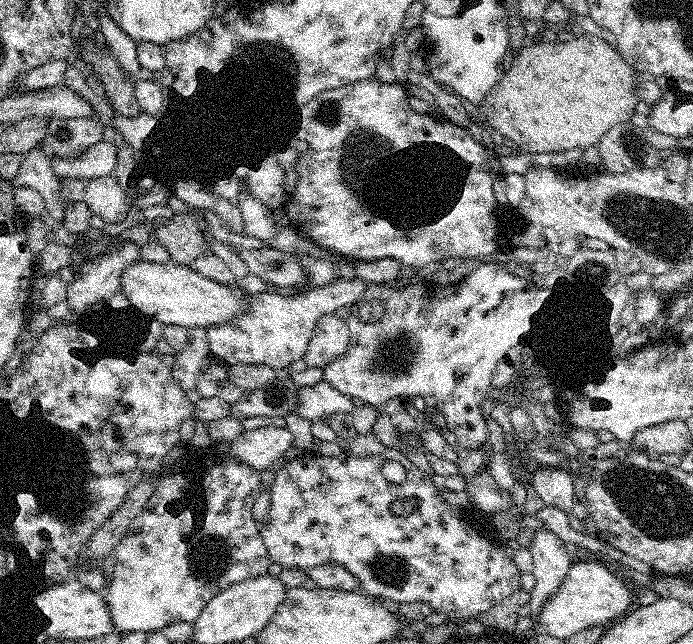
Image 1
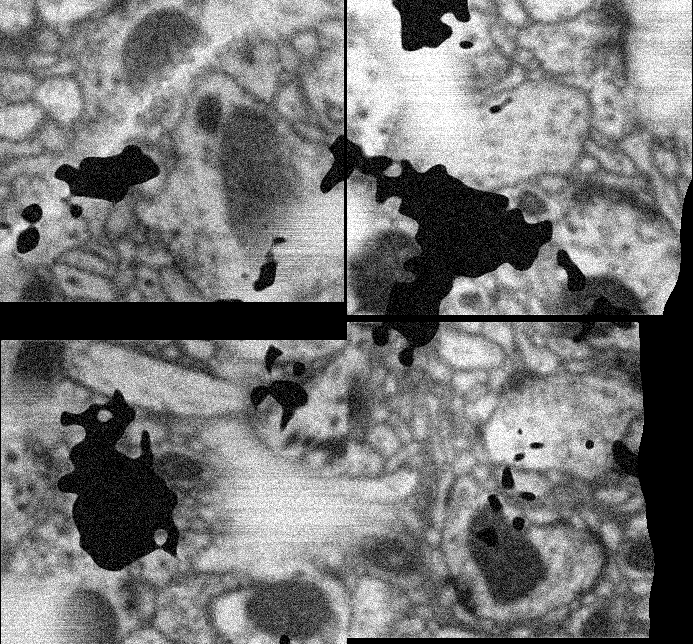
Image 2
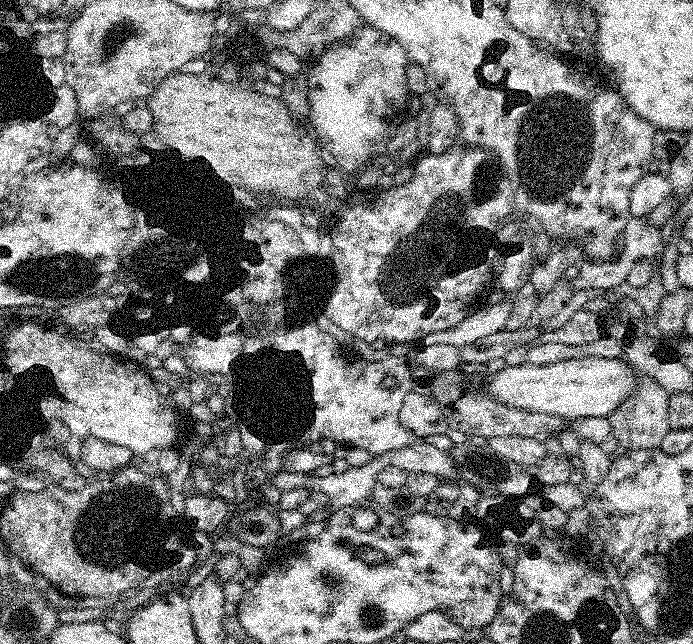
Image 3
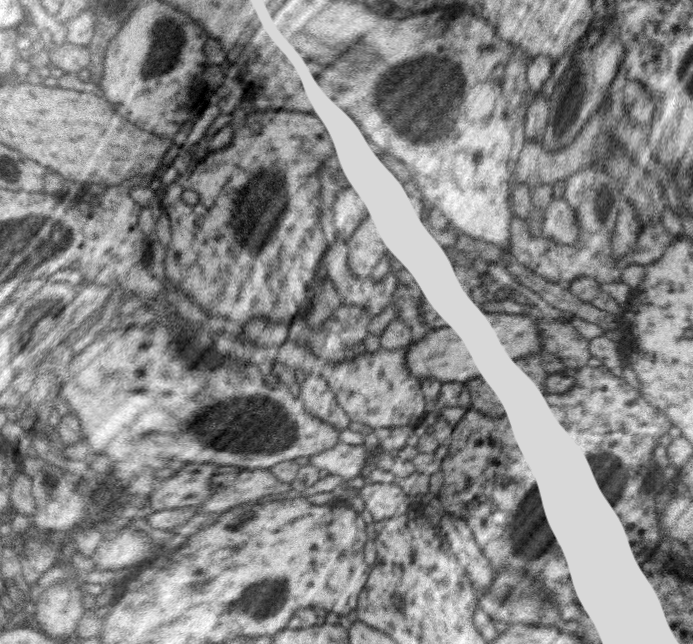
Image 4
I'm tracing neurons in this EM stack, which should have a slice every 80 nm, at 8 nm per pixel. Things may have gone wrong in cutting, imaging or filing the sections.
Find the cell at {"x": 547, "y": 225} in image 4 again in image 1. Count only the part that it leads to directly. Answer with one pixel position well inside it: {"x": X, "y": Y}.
{"x": 98, "y": 162}

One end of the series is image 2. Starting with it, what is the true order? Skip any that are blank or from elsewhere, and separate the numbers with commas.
2, 3, 1, 4

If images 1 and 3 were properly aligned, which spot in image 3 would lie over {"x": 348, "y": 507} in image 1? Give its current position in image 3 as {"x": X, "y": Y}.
{"x": 421, "y": 559}

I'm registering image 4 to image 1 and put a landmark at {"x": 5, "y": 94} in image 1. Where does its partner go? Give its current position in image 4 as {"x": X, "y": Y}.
{"x": 675, "y": 136}

